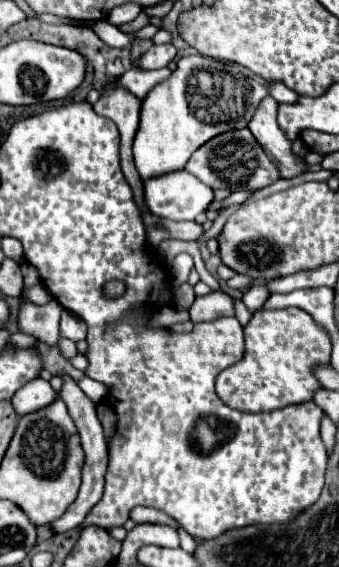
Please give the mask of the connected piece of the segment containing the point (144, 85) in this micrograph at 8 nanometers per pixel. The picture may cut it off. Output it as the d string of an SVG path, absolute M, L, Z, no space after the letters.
M167 67L157 69L157 71L139 71L139 69L129 69L125 71L121 77L117 77L117 87L125 87L125 91L129 91L131 95L137 95L139 99L143 99L149 89L153 89L153 85L165 81L171 71Z

